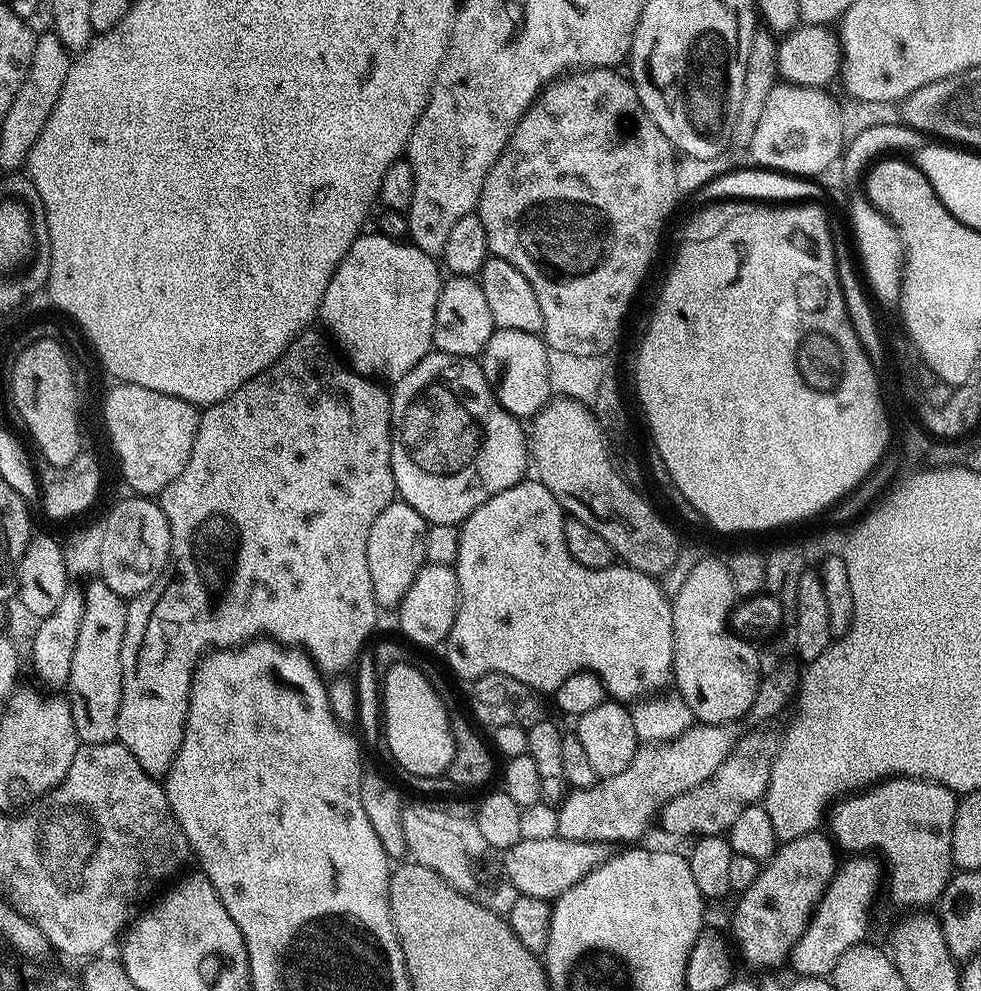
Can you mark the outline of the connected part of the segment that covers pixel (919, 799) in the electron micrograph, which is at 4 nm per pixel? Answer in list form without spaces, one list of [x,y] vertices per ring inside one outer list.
[[[892,778],[845,799],[839,805],[841,808],[831,813],[831,835],[848,854],[881,848],[892,867],[893,898],[906,904],[928,906],[924,904],[939,901],[954,875],[952,831],[957,799],[957,793],[941,784]]]

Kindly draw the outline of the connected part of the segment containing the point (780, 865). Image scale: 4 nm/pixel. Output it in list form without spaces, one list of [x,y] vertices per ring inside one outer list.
[[[817,830],[814,832],[807,832],[802,838],[794,838],[793,840],[785,840],[777,847],[776,853],[771,856],[769,860],[761,867],[758,878],[754,878],[754,886],[750,886],[746,891],[739,893],[736,904],[736,909],[732,912],[732,936],[736,939],[736,944],[740,947],[740,956],[748,964],[757,964],[760,968],[776,968],[780,963],[787,961],[792,955],[792,948],[799,943],[804,931],[808,929],[808,924],[811,923],[814,909],[824,897],[824,892],[827,891],[832,879],[838,871],[838,859],[836,860],[836,852],[838,848],[835,843],[827,835],[823,836],[823,831]]]

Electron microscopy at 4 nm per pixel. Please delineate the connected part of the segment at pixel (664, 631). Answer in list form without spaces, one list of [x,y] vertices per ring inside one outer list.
[[[525,478],[520,481],[519,484],[510,486],[510,490],[502,490],[502,494],[494,494],[494,498],[490,498],[486,502],[482,502],[482,506],[478,506],[478,510],[474,510],[474,514],[470,514],[464,523],[459,525],[460,541],[458,542],[458,558],[455,562],[456,577],[458,578],[458,586],[460,587],[460,601],[458,602],[458,610],[456,611],[456,617],[454,618],[454,626],[450,630],[448,639],[446,641],[446,649],[448,648],[448,664],[461,676],[465,682],[471,682],[477,680],[479,676],[485,676],[491,672],[497,672],[498,674],[506,674],[510,678],[518,678],[518,682],[522,682],[526,686],[530,686],[541,694],[554,694],[558,690],[558,686],[562,686],[562,682],[566,682],[566,678],[570,678],[570,674],[575,672],[583,672],[589,670],[596,673],[603,681],[607,695],[611,699],[617,702],[632,702],[638,697],[641,697],[644,693],[652,688],[659,682],[663,676],[669,675],[672,667],[672,605],[667,600],[661,585],[657,583],[651,576],[647,576],[645,572],[639,572],[636,568],[629,568],[627,566],[613,566],[610,568],[603,568],[602,570],[590,570],[586,566],[582,566],[582,562],[574,562],[574,558],[570,554],[570,550],[566,550],[566,538],[564,537],[564,522],[566,519],[566,513],[560,504],[554,498],[554,494],[550,494],[550,490],[546,490],[546,486],[540,483],[535,478]]]

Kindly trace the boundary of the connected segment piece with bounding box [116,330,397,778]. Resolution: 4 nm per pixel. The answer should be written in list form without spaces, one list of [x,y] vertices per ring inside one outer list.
[[[316,330],[303,332],[288,351],[262,374],[234,390],[222,402],[207,405],[200,412],[198,434],[194,438],[190,462],[186,462],[186,470],[182,470],[182,474],[178,474],[178,478],[174,478],[174,482],[167,484],[163,492],[159,493],[158,503],[170,526],[168,565],[148,589],[131,597],[128,604],[126,634],[122,638],[120,655],[122,696],[116,727],[116,740],[123,748],[130,750],[130,754],[134,754],[138,766],[142,766],[146,774],[157,778],[167,776],[168,768],[180,749],[188,713],[188,690],[192,685],[192,673],[204,649],[209,646],[238,646],[253,634],[259,633],[256,632],[259,628],[265,628],[268,631],[265,633],[271,634],[277,641],[295,642],[304,648],[321,673],[344,674],[355,662],[356,655],[363,650],[364,643],[376,624],[378,605],[374,598],[374,586],[370,586],[366,542],[370,538],[370,526],[374,518],[378,518],[378,514],[382,514],[382,510],[386,510],[386,506],[397,495],[392,473],[392,401],[389,393],[383,392],[380,389],[383,387],[377,381],[360,376],[343,363],[340,365],[332,357],[333,349],[329,341],[325,340]]]

